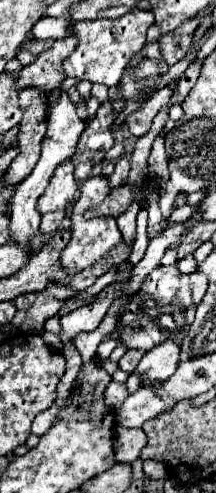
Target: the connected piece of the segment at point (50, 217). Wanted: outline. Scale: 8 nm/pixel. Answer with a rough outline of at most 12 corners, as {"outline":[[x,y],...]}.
{"outline":[[65,212],[45,214],[41,220],[43,234],[57,232]]}

